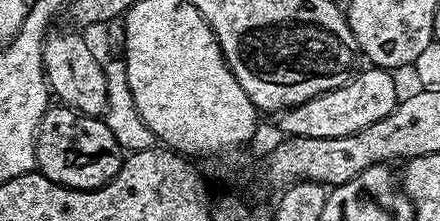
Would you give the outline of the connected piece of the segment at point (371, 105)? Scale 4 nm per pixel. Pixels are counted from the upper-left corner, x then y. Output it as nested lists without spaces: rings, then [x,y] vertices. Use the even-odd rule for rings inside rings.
[[[370,66],[369,71],[358,70],[348,83],[334,91],[324,91],[306,103],[300,103],[276,116],[277,127],[282,136],[299,139],[334,139],[347,137],[359,129],[367,129],[367,125],[375,125],[383,117],[387,117],[397,108],[399,96],[395,89],[392,70]]]

